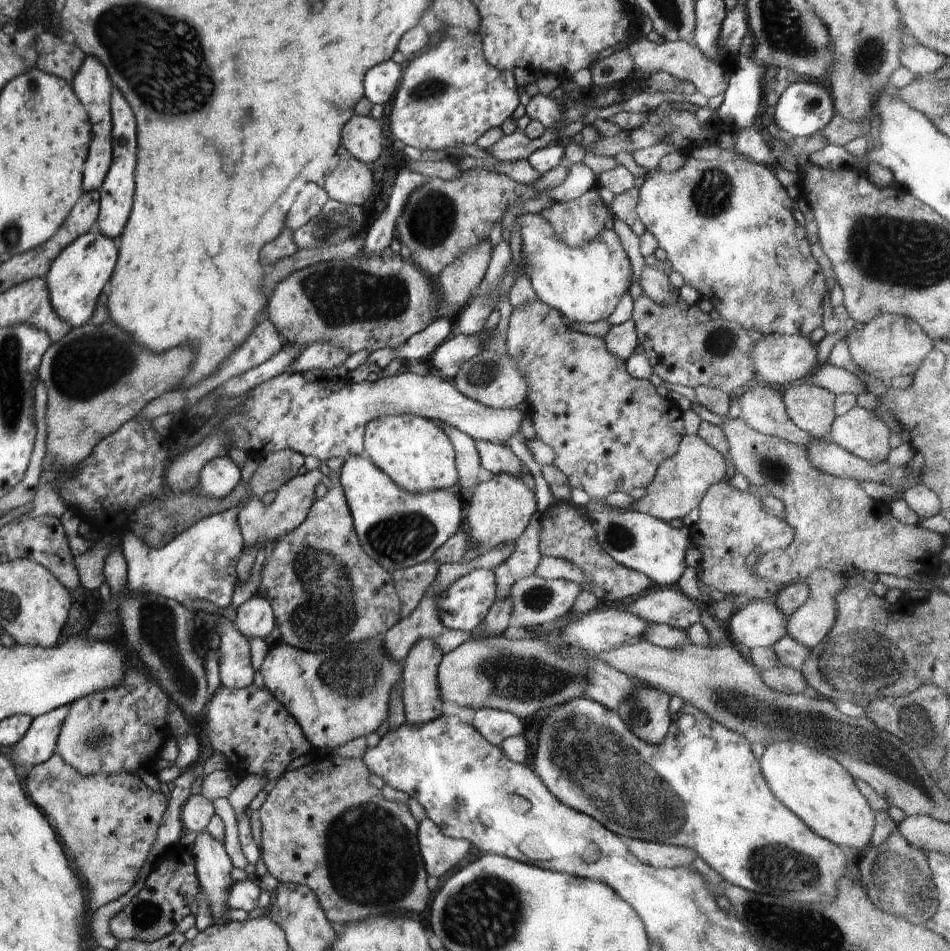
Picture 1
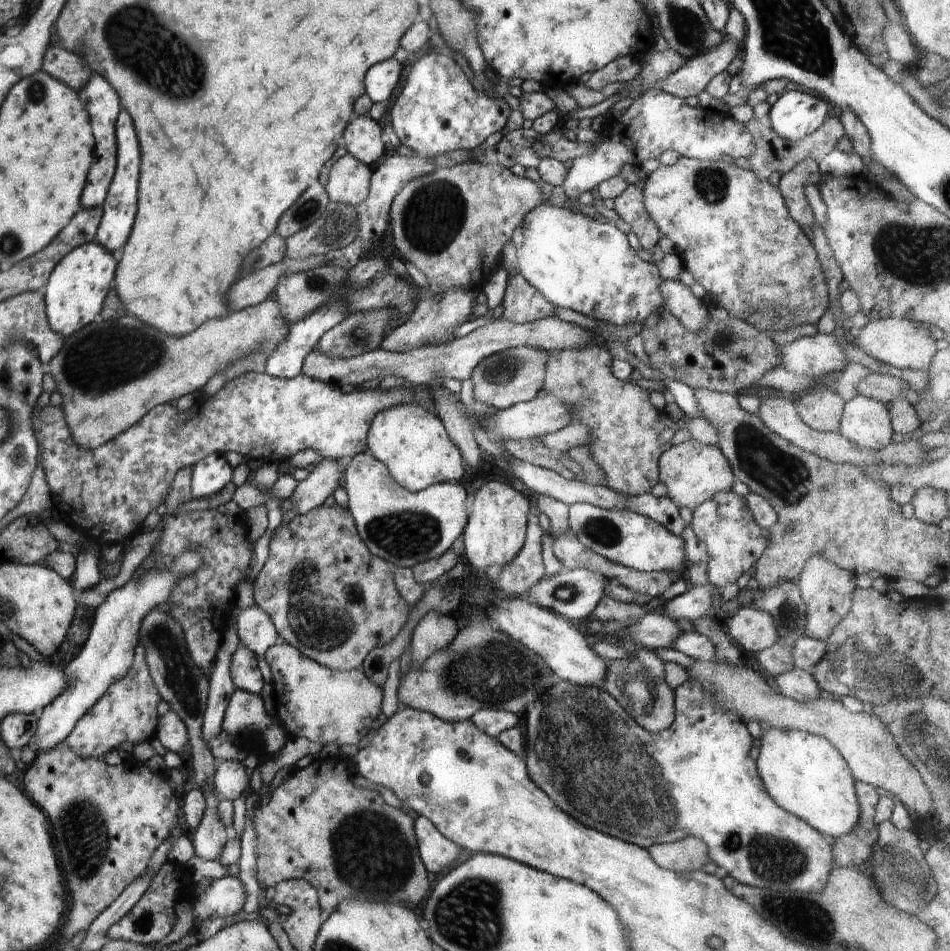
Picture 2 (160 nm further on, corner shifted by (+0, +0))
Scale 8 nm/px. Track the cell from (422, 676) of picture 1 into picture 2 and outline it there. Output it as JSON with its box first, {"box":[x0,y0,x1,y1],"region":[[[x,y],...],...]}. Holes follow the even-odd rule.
{"box":[410,611,461,667],"region":[[[428,611],[413,628],[410,638],[412,667],[421,664],[433,653],[454,640],[461,623],[455,614]]]}

